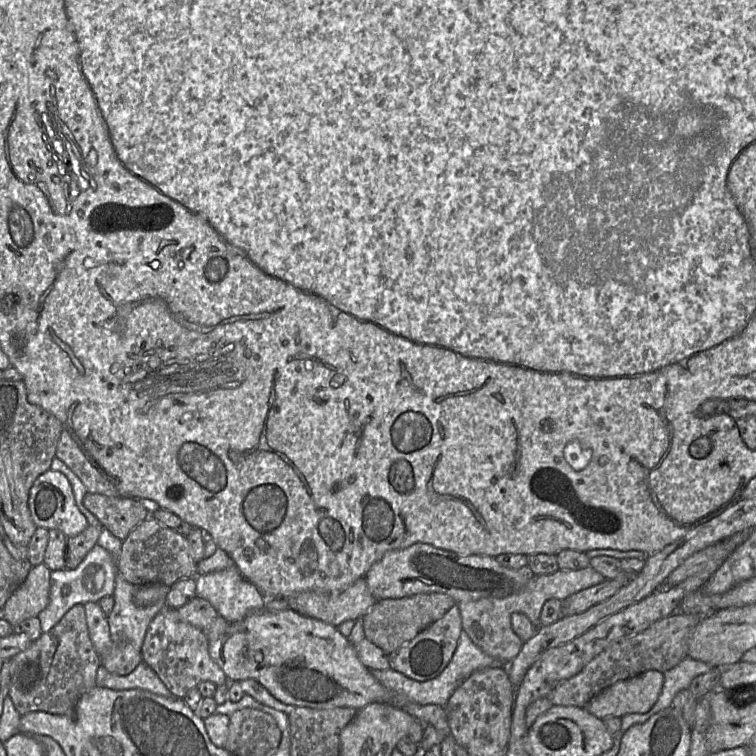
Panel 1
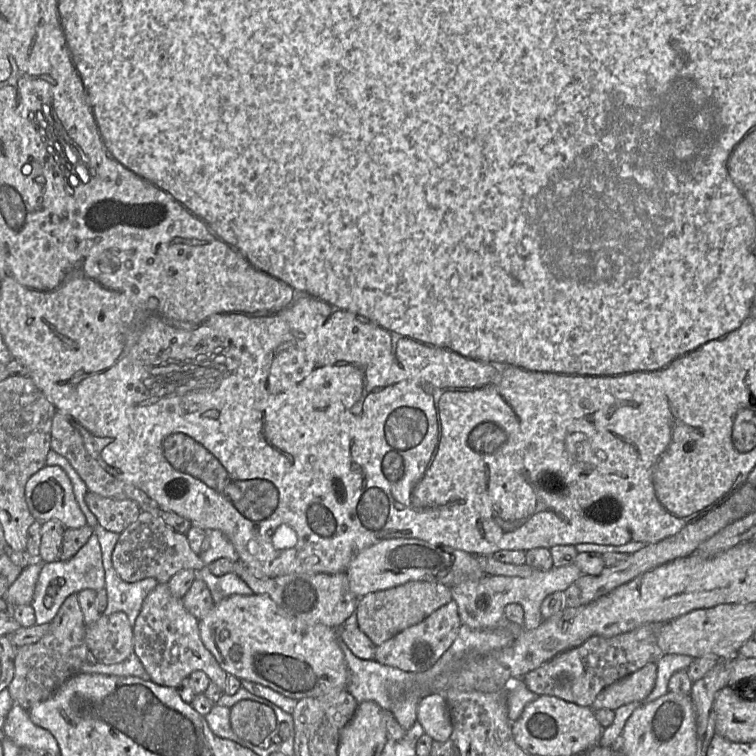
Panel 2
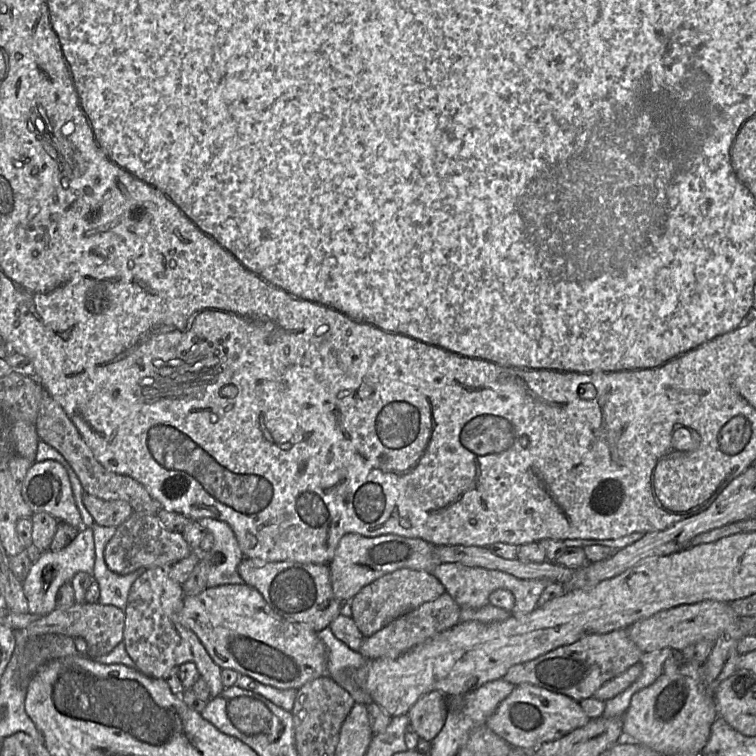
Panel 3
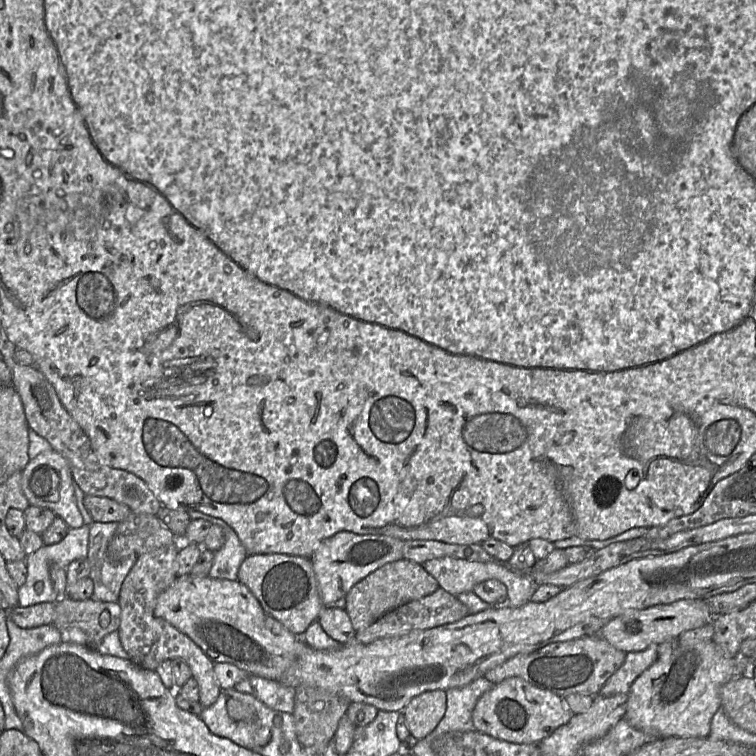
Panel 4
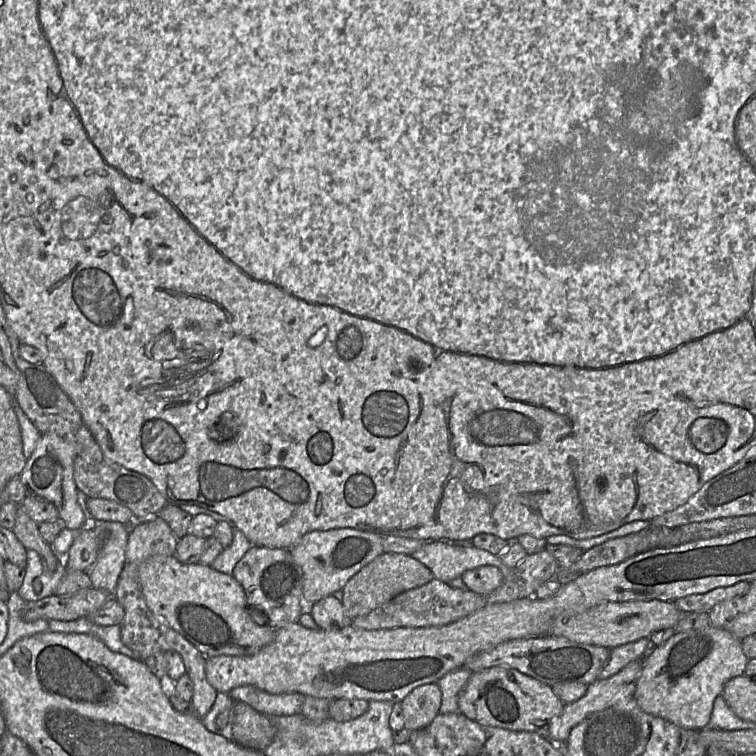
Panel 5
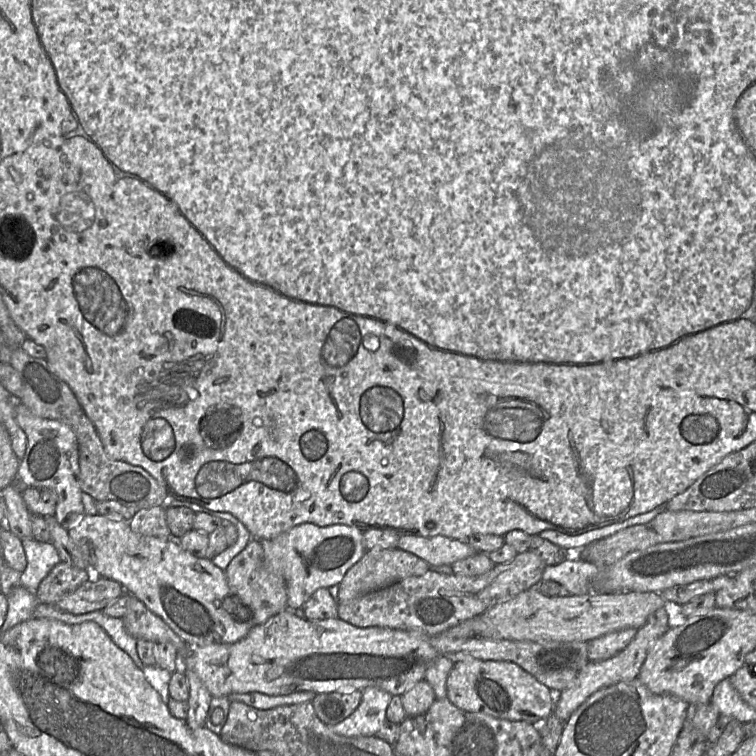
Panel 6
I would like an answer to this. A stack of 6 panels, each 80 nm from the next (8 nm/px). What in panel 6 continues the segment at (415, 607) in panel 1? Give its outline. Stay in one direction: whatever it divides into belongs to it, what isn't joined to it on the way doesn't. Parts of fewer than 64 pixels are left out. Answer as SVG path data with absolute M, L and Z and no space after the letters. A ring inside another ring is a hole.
M370 549L345 574L337 585L338 602L347 602L370 592L382 589L407 577L421 576L430 570L430 565L417 556L400 549Z

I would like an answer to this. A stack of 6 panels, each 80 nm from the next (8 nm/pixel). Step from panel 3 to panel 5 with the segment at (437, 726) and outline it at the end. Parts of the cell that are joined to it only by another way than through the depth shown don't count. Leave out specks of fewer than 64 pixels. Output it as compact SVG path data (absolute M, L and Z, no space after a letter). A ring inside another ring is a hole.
M425 684L411 691L401 702L405 726L411 731L427 727L440 712L442 692L437 684Z

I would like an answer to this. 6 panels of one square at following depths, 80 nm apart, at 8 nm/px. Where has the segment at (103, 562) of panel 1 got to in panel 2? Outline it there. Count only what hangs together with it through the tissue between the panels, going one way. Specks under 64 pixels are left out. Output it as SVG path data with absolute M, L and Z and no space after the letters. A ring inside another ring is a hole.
M91 535L87 543L71 559L44 563L35 587L31 605L35 612L36 624L51 623L65 599L81 590L98 591L105 587L105 570L102 561L102 551L97 535Z

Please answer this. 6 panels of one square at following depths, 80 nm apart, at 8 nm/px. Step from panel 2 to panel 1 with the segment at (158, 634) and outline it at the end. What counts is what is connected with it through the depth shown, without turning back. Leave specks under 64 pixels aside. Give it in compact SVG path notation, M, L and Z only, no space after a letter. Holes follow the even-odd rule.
M165 607L150 622L141 655L143 661L154 670L170 692L183 699L189 690L197 688L202 681L212 682L216 686L230 681L211 658L208 645L209 641L200 629L181 621L177 609Z

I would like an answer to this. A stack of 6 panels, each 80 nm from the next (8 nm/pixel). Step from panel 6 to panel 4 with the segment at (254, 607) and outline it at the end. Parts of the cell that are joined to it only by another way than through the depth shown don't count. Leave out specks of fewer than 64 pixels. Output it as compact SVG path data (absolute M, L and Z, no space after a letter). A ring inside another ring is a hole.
M250 554L238 569L238 581L251 591L267 614L298 636L317 621L325 607L310 558L286 554Z

